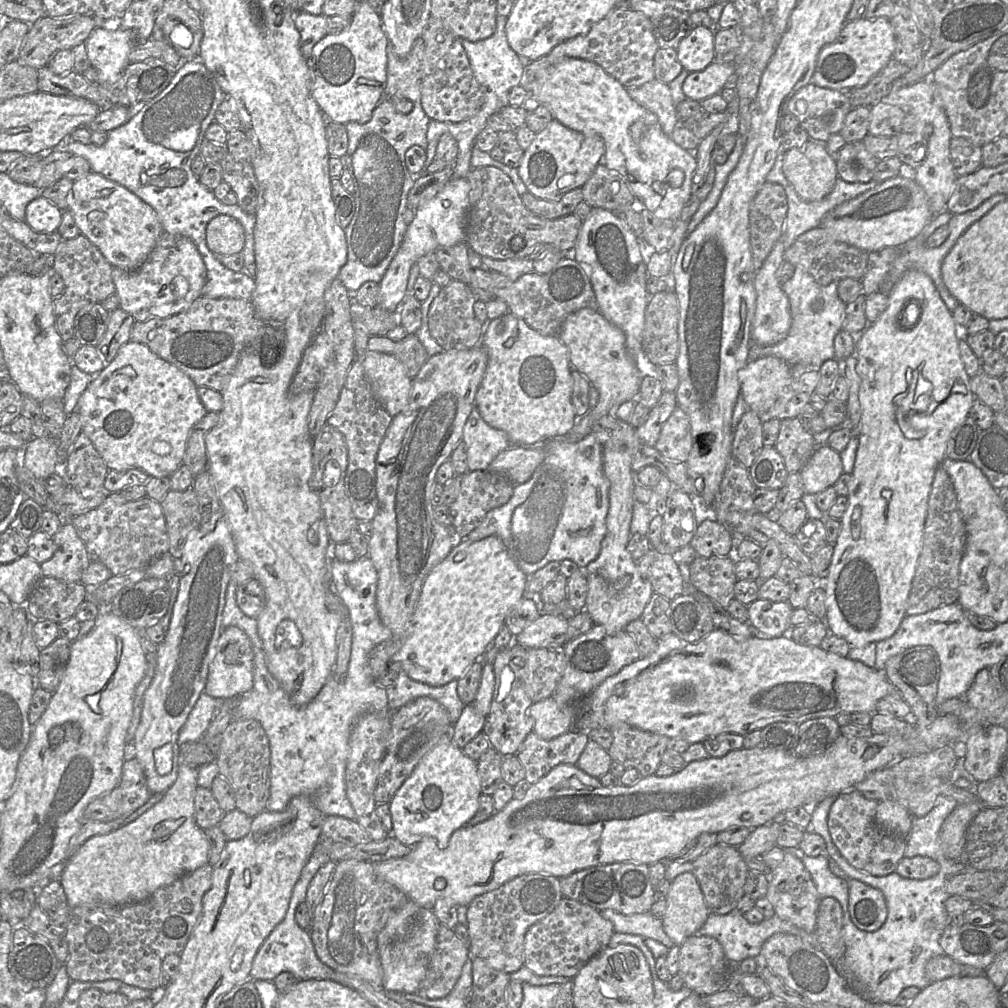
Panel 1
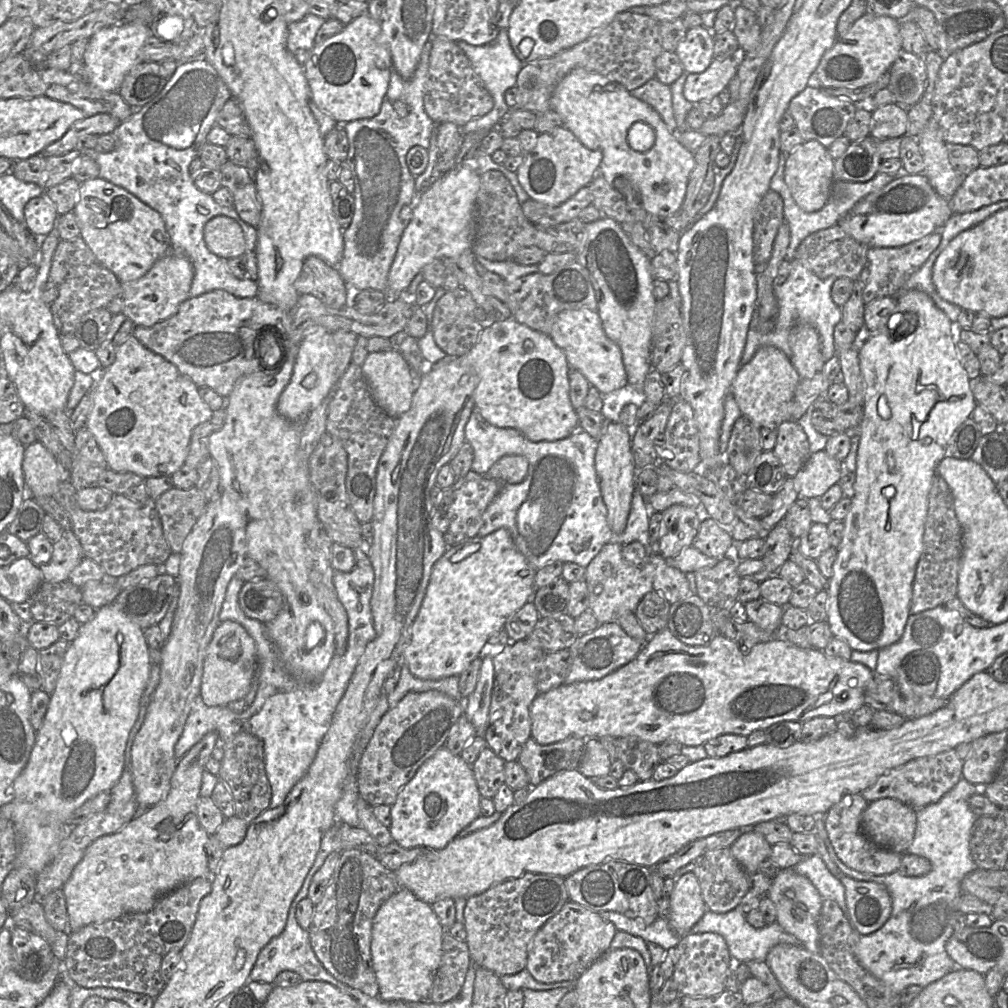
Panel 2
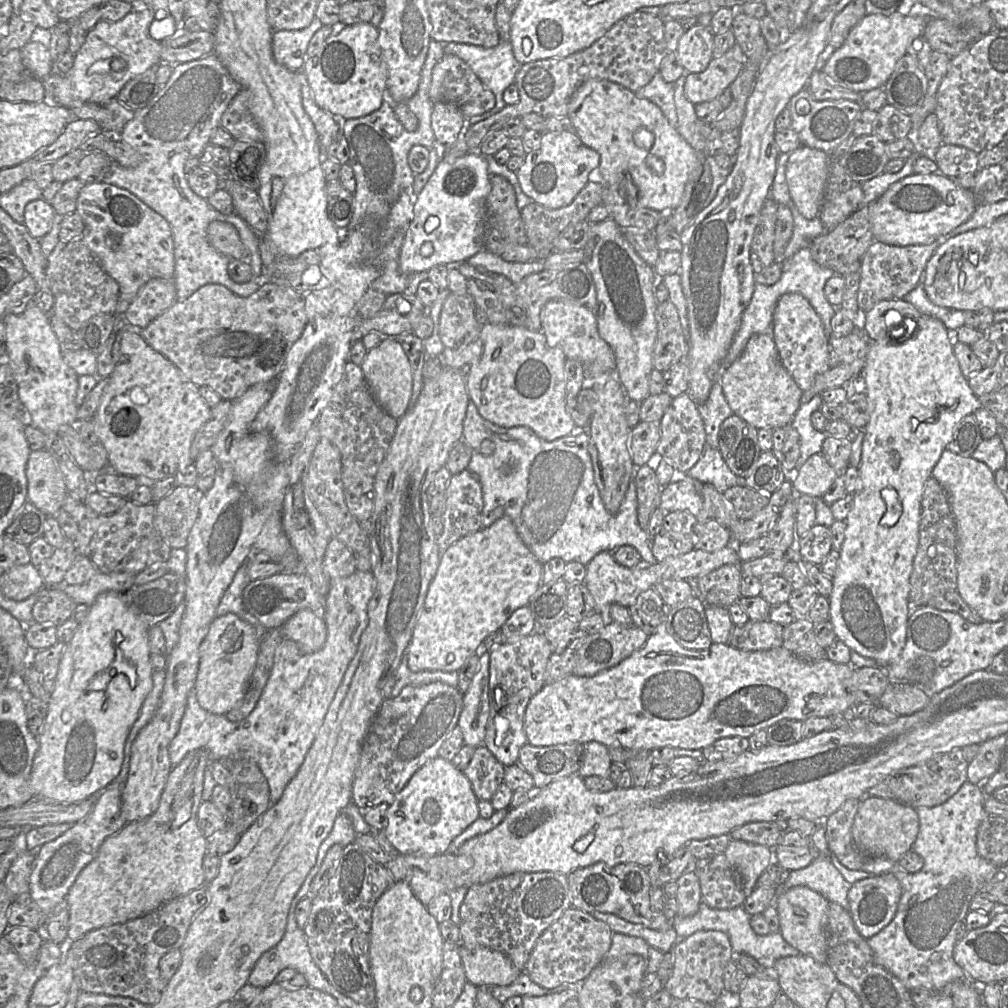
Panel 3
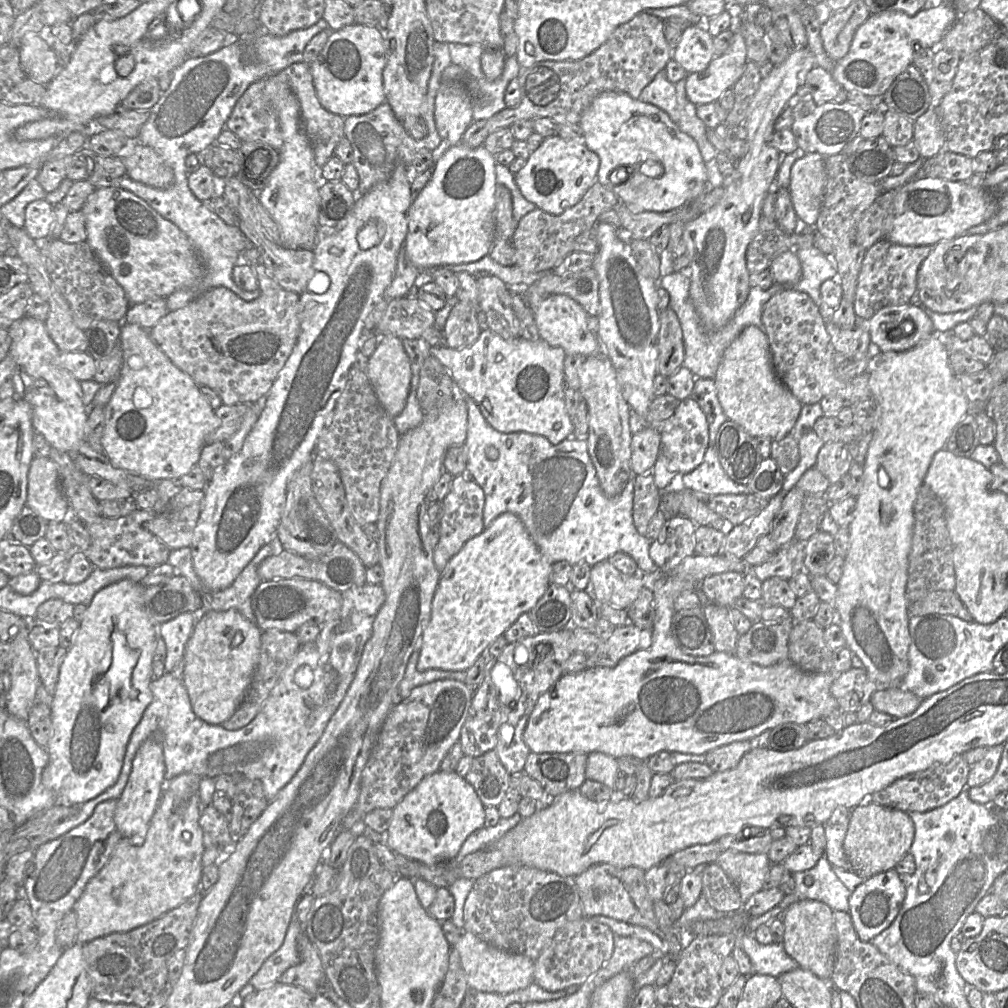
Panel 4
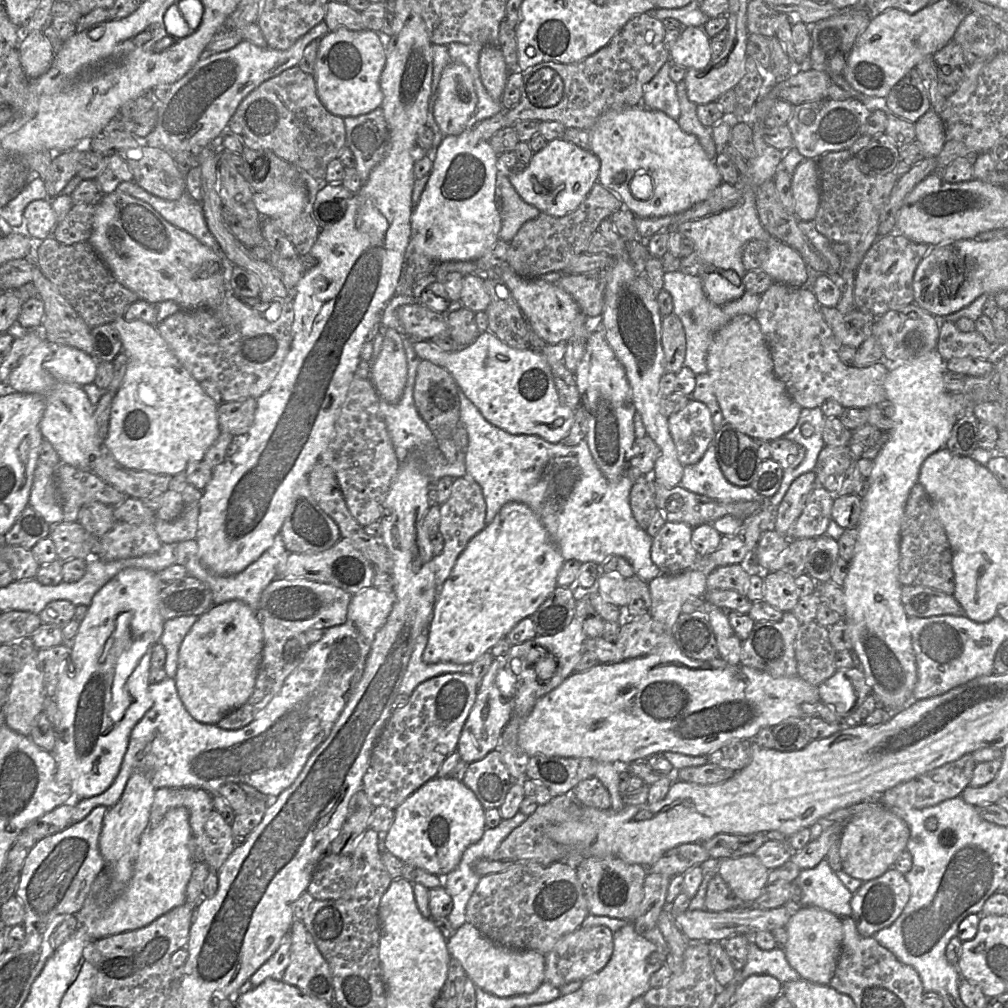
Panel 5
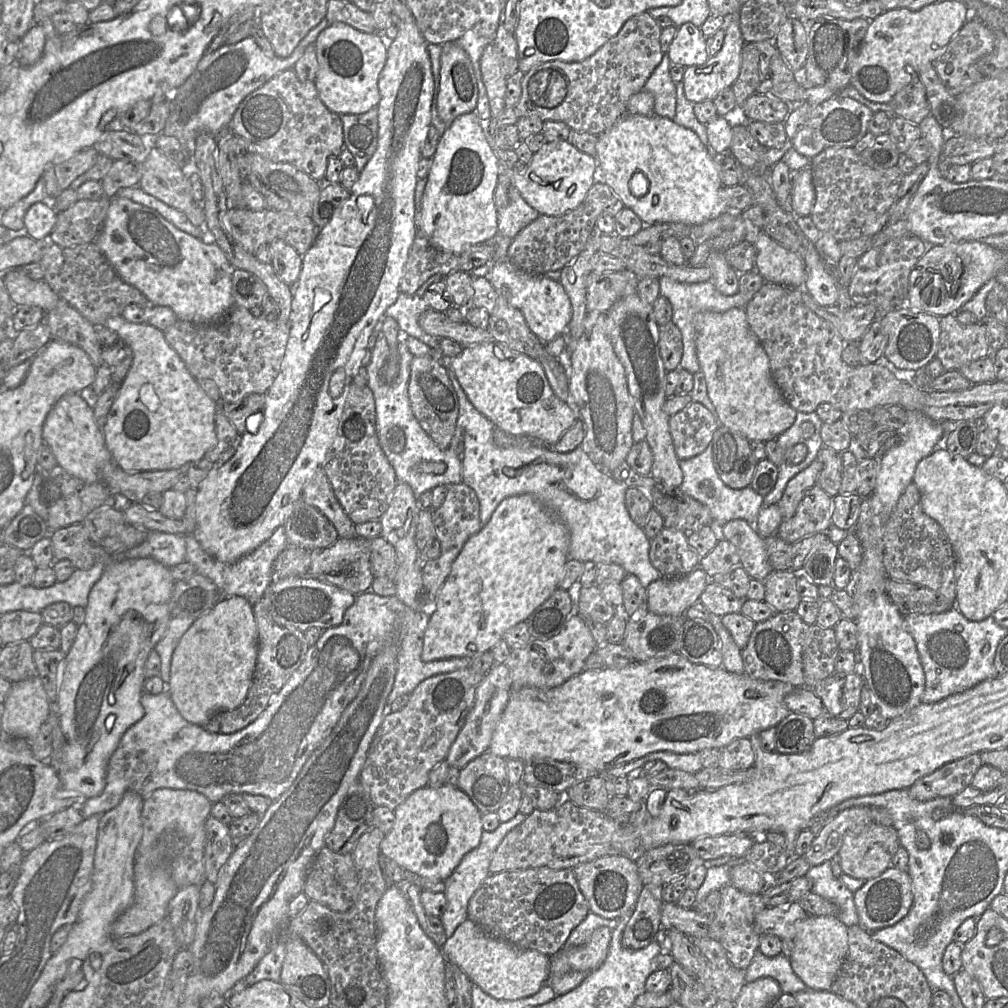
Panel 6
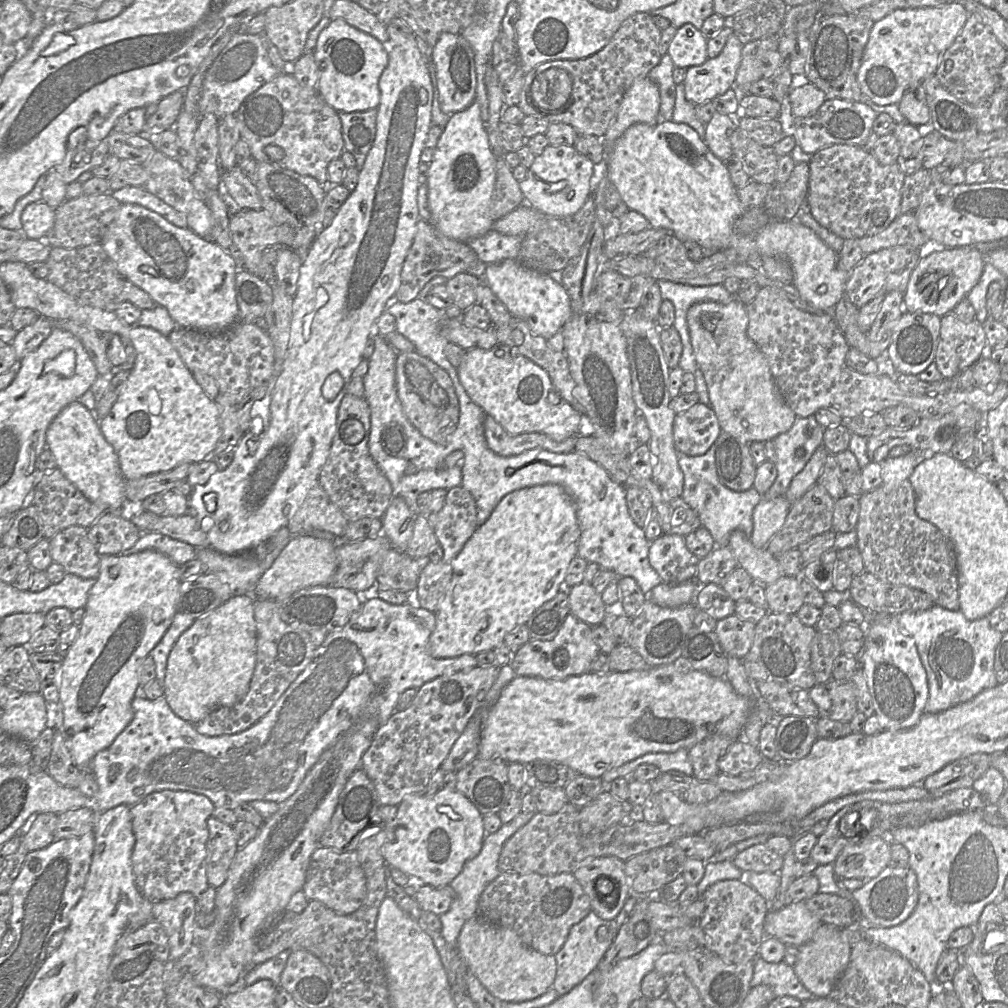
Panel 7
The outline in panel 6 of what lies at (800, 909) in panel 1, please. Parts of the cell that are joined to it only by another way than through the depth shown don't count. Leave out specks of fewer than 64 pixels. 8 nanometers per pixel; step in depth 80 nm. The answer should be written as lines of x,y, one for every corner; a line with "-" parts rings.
811,916
795,923
794,948
790,965
807,989
829,991
834,983
848,951
848,927
834,916

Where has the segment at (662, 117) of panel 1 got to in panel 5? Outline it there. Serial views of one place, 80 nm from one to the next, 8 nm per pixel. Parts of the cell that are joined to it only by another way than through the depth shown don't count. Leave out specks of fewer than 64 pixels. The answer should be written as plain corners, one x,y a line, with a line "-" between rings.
671,60
666,62
659,72
644,86
642,105
651,110
666,113
674,120
680,116
680,103
677,95
677,83
670,78

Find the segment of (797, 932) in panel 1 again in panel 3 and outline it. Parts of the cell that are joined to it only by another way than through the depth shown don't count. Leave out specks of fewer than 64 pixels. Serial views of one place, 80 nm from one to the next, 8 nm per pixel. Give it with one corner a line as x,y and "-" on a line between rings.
704,901
700,903
698,911
689,917
676,916
673,919
673,927
677,933
678,940
684,939
698,931
720,931
727,935
730,940
734,956
747,955
754,958
767,970
773,970
775,962
784,957
797,956
799,951
789,945
781,933
769,933
757,935
750,923
751,916
739,906
729,910
718,910
710,908

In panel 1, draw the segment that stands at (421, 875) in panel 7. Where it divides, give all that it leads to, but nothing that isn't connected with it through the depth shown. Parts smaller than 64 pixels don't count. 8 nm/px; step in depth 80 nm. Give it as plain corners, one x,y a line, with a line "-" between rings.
450,732
420,759
389,803
393,823
392,835
407,846
414,846
423,837
432,836
437,840
439,848
446,848
452,833
476,815
481,794
477,761
465,755
463,750
453,743

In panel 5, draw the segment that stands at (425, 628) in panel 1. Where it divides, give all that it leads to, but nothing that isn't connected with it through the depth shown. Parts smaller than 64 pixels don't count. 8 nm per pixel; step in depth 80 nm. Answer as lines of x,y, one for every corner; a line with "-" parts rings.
520,502
504,504
493,521
475,535
457,558
446,581
439,587
428,626
423,662
472,664
507,636
522,619
530,617
558,586
557,576
564,563
560,551
530,507

